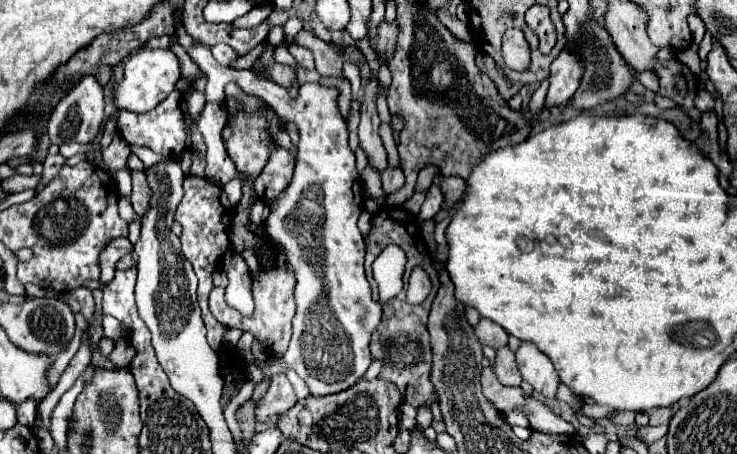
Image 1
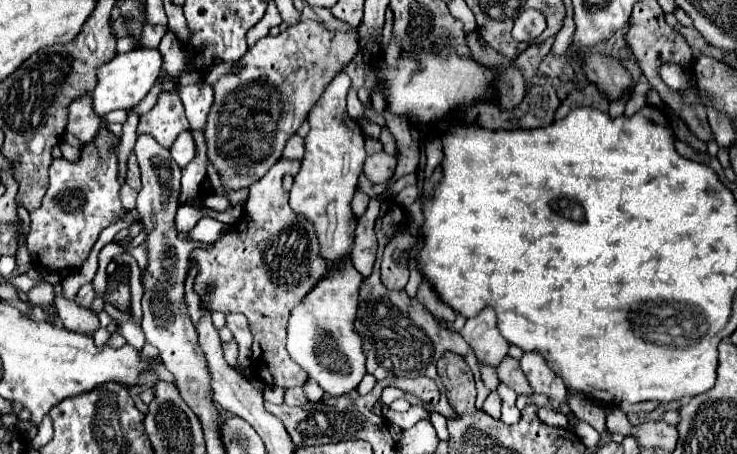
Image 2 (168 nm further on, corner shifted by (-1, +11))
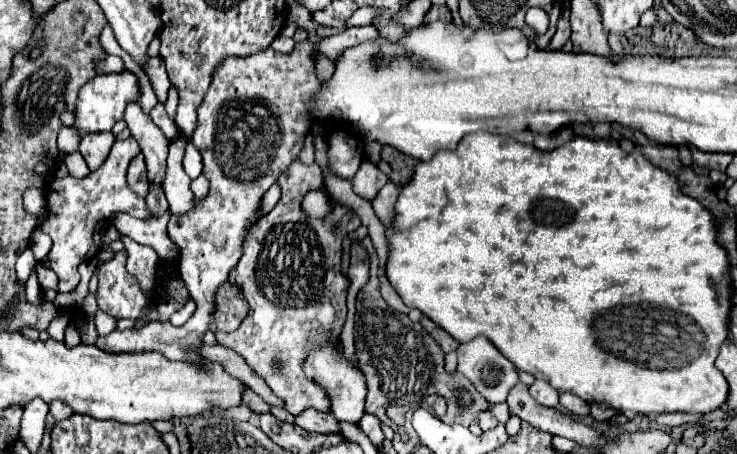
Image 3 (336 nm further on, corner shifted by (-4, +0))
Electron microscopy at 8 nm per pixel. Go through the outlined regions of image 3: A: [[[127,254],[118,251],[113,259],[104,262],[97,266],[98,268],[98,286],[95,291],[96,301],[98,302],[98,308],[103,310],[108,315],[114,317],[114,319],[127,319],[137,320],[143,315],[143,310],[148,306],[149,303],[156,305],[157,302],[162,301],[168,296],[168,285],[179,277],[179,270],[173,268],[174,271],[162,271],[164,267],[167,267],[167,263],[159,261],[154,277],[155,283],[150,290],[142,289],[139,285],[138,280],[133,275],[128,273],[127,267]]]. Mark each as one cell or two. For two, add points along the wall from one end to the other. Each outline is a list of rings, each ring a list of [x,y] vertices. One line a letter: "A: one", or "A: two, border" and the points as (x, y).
A: one

